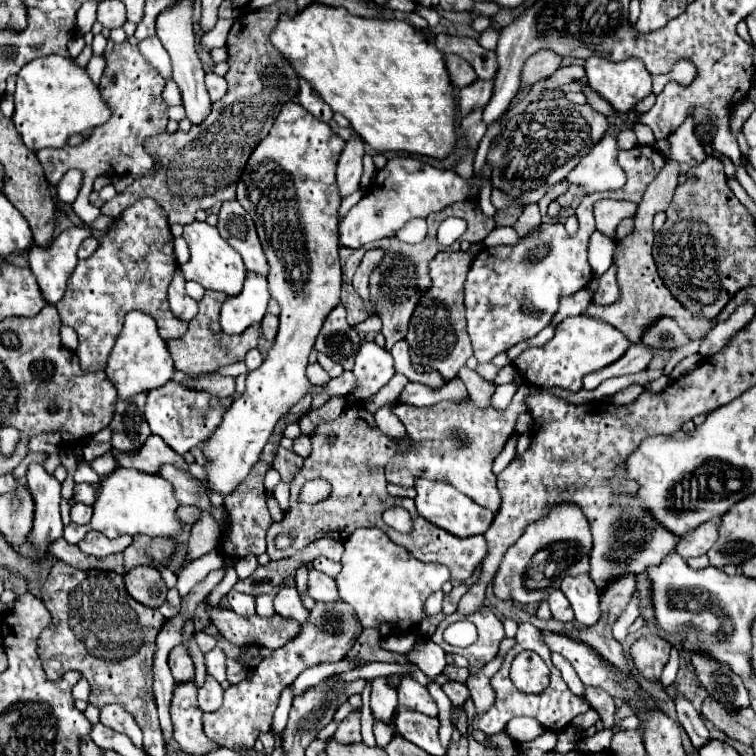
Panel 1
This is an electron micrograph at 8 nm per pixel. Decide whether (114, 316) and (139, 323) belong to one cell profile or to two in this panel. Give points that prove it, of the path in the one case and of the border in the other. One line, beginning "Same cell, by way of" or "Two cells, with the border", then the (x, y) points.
Two cells, with the border (105, 370), (108, 357), (122, 332), (126, 315), (132, 311), (141, 311), (152, 316), (156, 320), (160, 337), (166, 340)

